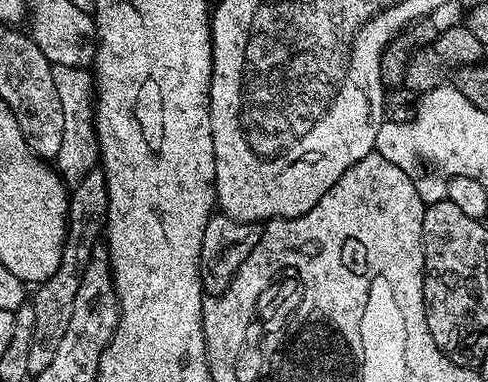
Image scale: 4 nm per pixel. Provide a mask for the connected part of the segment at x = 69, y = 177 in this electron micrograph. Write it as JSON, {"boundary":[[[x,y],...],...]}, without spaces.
{"boundary":[[[52,65],[52,68],[55,93],[59,93],[59,101],[63,105],[63,145],[59,145],[55,170],[66,184],[72,185],[83,181],[83,177],[94,171],[99,163],[97,131],[93,128],[94,81],[84,67]]]}

